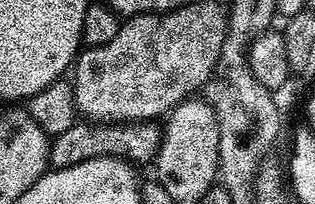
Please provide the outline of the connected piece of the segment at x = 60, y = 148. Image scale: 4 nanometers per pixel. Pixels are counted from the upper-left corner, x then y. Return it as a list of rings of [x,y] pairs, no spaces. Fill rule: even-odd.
[[[79,120],[72,128],[68,128],[68,132],[53,135],[50,144],[50,166],[71,166],[100,156],[124,158],[131,164],[153,163],[161,142],[161,129],[153,121],[95,124],[89,120]]]

